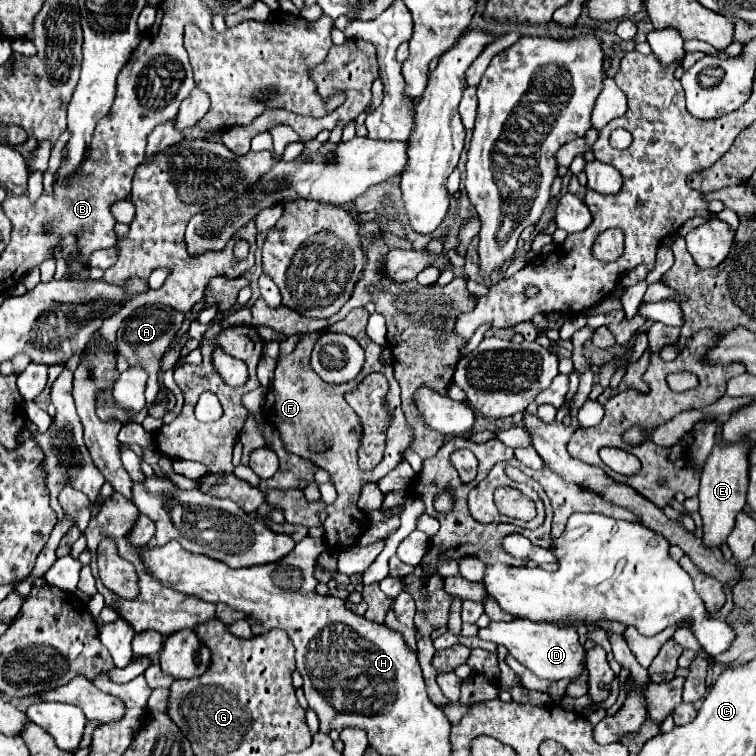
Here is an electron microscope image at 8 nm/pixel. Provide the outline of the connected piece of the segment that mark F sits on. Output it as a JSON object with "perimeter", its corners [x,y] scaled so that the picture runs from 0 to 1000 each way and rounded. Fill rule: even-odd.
{"perimeter":[[[471,407],[466,410],[455,423],[444,426],[439,431],[439,439],[460,439],[460,444],[466,444],[484,466],[484,479],[479,484],[481,492],[476,492],[471,497],[471,503],[466,505],[458,505],[458,508],[434,508],[429,505],[426,500],[421,500],[421,495],[413,489],[410,484],[410,466],[413,466],[413,458],[415,452],[423,447],[426,439],[410,439],[410,442],[399,442],[399,450],[397,455],[392,458],[389,466],[384,466],[378,474],[370,474],[368,476],[368,484],[365,484],[365,497],[360,503],[360,511],[352,521],[352,534],[349,534],[349,553],[365,563],[365,569],[370,571],[373,577],[373,585],[376,585],[376,593],[378,598],[384,601],[392,601],[402,608],[410,608],[415,611],[418,616],[429,619],[434,627],[437,627],[437,638],[442,640],[444,651],[447,651],[447,659],[442,661],[439,669],[429,667],[426,661],[421,664],[407,664],[402,656],[394,656],[394,648],[392,646],[384,646],[384,648],[357,648],[352,651],[352,664],[362,672],[370,672],[378,690],[389,690],[389,693],[399,693],[405,698],[410,696],[423,696],[429,698],[429,712],[431,712],[431,720],[434,725],[439,728],[455,728],[460,722],[468,722],[471,714],[481,706],[481,701],[489,696],[489,688],[487,688],[487,680],[479,677],[474,672],[474,659],[476,659],[476,648],[481,643],[481,638],[500,638],[503,632],[508,632],[516,622],[521,622],[529,611],[532,611],[532,601],[534,595],[545,587],[548,582],[548,571],[545,566],[540,566],[540,558],[534,553],[534,545],[529,540],[529,511],[526,505],[521,503],[519,497],[519,484],[516,481],[503,481],[503,466],[505,466],[505,458],[495,455],[487,444],[484,444],[484,423],[487,423],[487,410],[484,407]],[[492,492],[505,492],[513,503],[516,503],[516,519],[511,524],[511,532],[513,537],[521,542],[521,556],[513,566],[513,582],[511,582],[511,601],[508,601],[508,608],[489,624],[479,624],[471,614],[474,603],[474,582],[476,582],[476,566],[474,566],[474,550],[471,545],[458,534],[458,529],[452,526],[455,519],[463,519],[468,516],[479,503],[481,497],[492,495]],[[415,563],[415,574],[418,574],[418,582],[413,585],[421,585],[429,579],[434,579],[434,585],[439,587],[439,593],[431,598],[431,601],[415,601],[407,595],[407,569],[413,569]],[[423,675],[431,675],[434,677],[434,688],[431,690],[423,690],[421,685],[421,677]]]}

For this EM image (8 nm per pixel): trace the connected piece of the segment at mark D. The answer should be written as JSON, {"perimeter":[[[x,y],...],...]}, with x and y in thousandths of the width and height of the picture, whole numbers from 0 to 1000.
{"perimeter":[[[677,820],[677,823],[651,823],[646,831],[635,831],[632,841],[638,847],[653,849],[656,854],[669,854],[672,862],[712,897],[741,899],[754,897],[754,902],[765,899],[772,889],[772,854],[765,849],[762,828],[741,831],[725,823],[704,823],[704,820]]]}

